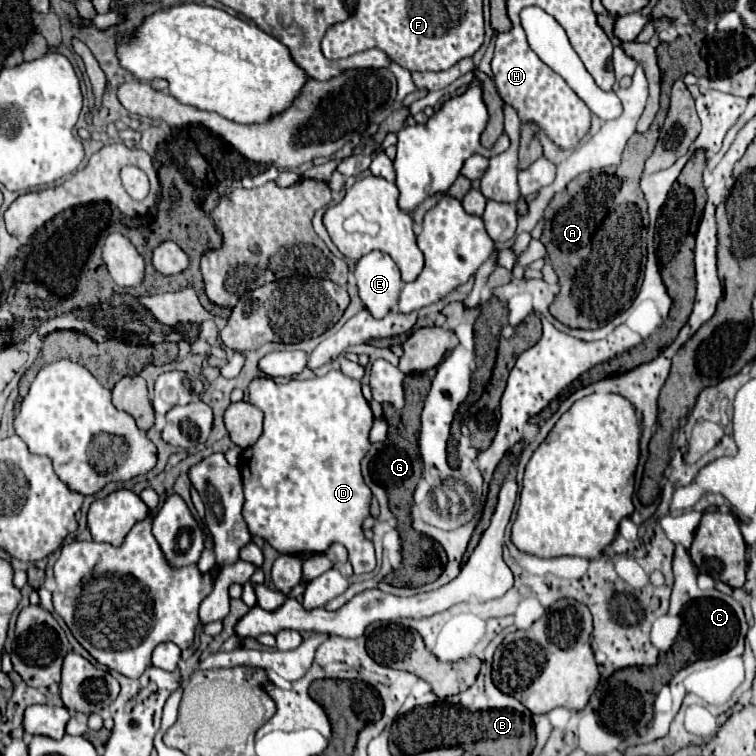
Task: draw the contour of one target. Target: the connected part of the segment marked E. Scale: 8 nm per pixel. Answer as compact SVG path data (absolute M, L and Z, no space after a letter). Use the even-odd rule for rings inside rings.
M376 250L368 252L356 262L354 276L358 296L372 316L384 318L398 304L404 282L400 280L398 266L388 254Z

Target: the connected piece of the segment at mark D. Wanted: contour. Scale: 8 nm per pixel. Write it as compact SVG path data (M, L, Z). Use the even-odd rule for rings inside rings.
M330 370L324 376L316 376L316 378L308 378L308 380L290 380L286 384L278 384L272 378L260 376L260 378L252 380L252 384L250 384L250 402L264 412L264 432L258 438L258 442L252 444L242 454L242 460L240 460L240 466L238 466L240 468L240 474L242 474L242 480L244 480L244 498L246 498L244 500L244 508L242 508L242 516L244 516L244 522L250 526L250 534L252 536L258 536L258 538L264 538L280 554L292 554L292 556L298 556L298 554L312 554L312 556L324 554L332 544L338 542L338 544L342 544L348 550L348 562L352 564L354 574L372 572L376 568L374 546L372 546L370 540L364 538L364 530L362 530L362 522L370 514L372 492L370 492L370 488L366 486L366 482L362 478L360 462L366 456L366 452L370 450L370 446L372 446L372 442L370 442L370 430L372 430L374 416L372 416L372 410L370 410L368 400L362 396L360 382L344 376L340 370Z

